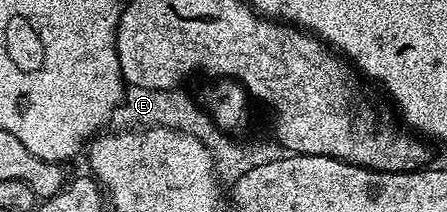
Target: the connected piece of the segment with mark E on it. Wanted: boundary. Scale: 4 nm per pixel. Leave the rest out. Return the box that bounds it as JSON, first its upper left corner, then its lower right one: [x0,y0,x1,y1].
[89,45,279,195]

